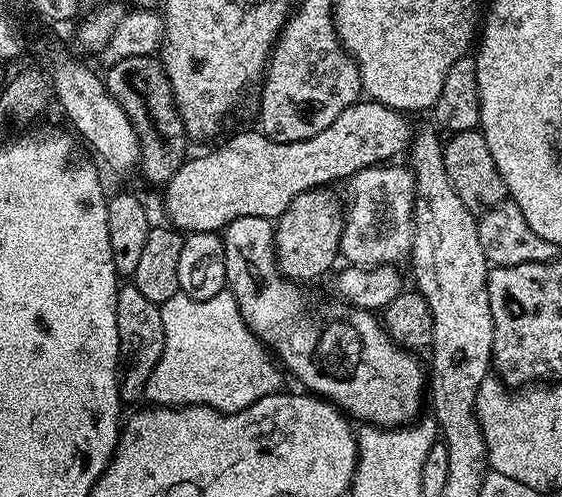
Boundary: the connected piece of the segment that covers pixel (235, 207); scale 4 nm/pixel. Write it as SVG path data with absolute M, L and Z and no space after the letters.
M361 99L355 105L346 107L326 131L318 131L318 135L310 135L310 139L302 139L294 143L278 143L271 141L259 131L253 133L236 133L225 145L204 153L201 157L189 156L178 167L178 171L170 178L164 193L164 209L168 212L172 228L190 233L220 233L234 219L243 217L281 217L290 207L290 203L302 191L310 191L331 186L331 181L343 182L358 171L368 169L372 165L382 165L405 152L412 143L414 128L407 121L405 114L399 109L391 109L371 99Z

